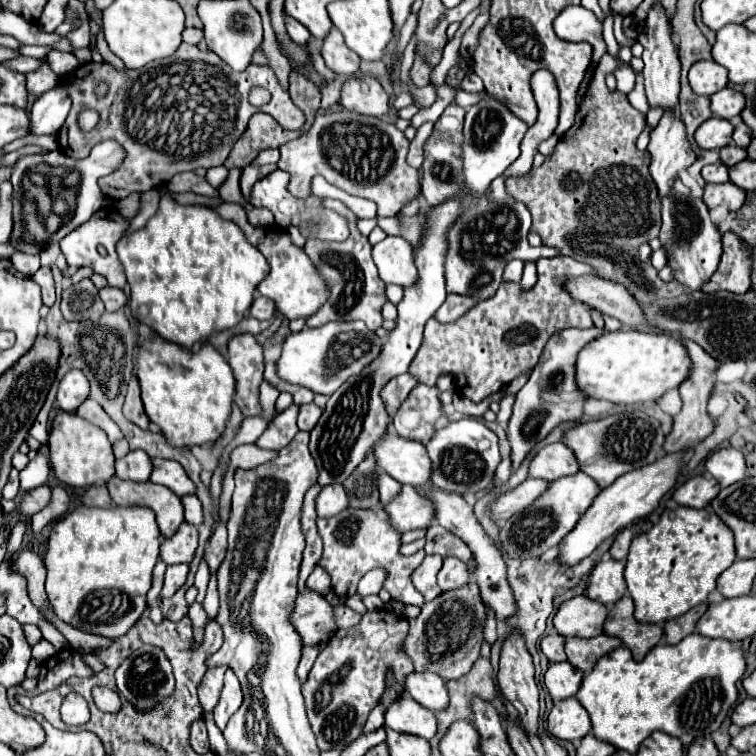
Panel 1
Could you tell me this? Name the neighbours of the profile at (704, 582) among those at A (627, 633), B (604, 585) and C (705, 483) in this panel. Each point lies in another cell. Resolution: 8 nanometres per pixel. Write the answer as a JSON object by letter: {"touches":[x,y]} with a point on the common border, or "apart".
{"A":{"touches":[633,612]},"B":{"touches":[624,577]},"C":{"touches":[693,507]}}

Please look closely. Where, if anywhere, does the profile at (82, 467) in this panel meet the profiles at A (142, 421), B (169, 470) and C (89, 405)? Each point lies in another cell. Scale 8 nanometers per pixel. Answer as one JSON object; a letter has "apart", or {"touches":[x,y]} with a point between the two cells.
{"A":"apart","B":"apart","C":{"touches":[95,425]}}

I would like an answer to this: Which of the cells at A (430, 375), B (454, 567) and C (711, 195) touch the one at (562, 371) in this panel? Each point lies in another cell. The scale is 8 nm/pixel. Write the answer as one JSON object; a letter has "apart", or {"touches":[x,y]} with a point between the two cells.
{"A":{"touches":[552,335]},"B":"apart","C":"apart"}

